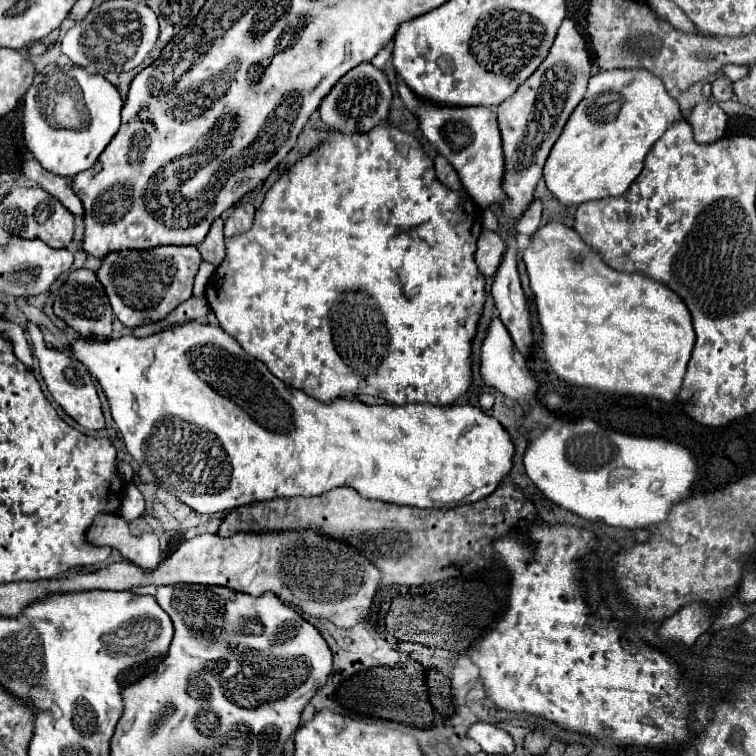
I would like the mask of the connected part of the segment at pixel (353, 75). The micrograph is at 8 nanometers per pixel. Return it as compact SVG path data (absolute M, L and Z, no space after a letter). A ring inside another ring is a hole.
M361 63L359 67L351 69L347 75L343 75L337 85L331 89L331 93L321 101L319 113L323 123L341 133L355 133L355 131L369 131L379 121L385 121L389 117L389 105L391 105L393 93L389 87L389 81L383 71L375 69L371 63Z

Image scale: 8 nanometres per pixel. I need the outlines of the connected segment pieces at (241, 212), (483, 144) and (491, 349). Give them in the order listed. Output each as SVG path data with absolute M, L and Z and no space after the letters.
M251 203L235 205L233 213L225 221L225 237L233 237L249 231L253 223L253 215L255 215L255 207Z
M397 83L397 91L405 105L415 113L419 119L419 127L429 143L435 145L435 149L453 165L457 171L461 185L465 191L483 207L499 205L507 199L503 191L503 171L505 171L505 159L503 159L503 147L501 147L501 133L497 127L497 115L491 109L483 107L437 107L427 105L411 93L403 83Z
M499 319L491 321L489 333L487 333L483 347L481 347L481 375L483 375L487 385L495 387L503 395L507 395L507 397L511 397L511 399L515 399L523 405L529 405L535 399L537 383L535 383L535 379L531 377L531 373L525 365L525 357L517 351L517 347L511 341L511 335L507 333L505 325Z

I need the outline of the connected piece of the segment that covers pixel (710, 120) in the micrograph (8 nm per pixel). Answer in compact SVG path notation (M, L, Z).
M715 101L699 103L687 121L693 127L697 143L713 143L721 139L727 127L727 115Z

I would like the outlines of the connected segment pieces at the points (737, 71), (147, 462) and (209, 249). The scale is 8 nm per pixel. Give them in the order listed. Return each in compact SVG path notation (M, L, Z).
M725 65L725 67L723 67L723 73L725 73L725 77L729 77L731 81L739 81L743 75L747 75L747 69L749 69L749 67L745 67L745 65Z
M191 321L185 325L175 325L173 329L149 335L145 339L137 339L133 335L121 337L117 341L107 343L89 343L85 339L73 341L71 347L73 355L87 365L87 369L93 373L93 377L101 383L109 405L113 419L123 435L127 451L133 455L133 459L139 463L139 479L147 483L159 485L163 491L169 491L177 499L181 499L185 505L189 505L197 513L219 513L219 511L231 511L241 505L249 505L255 501L275 499L275 497L311 497L321 495L335 487L353 487L361 497L365 499L379 499L385 503L395 505L409 505L409 507L425 507L425 509L453 509L465 503L473 503L479 499L485 499L495 491L495 487L503 481L503 477L511 471L511 459L513 459L513 443L507 431L499 425L499 421L481 409L473 405L451 405L451 407L433 407L429 403L407 403L407 405L365 405L359 401L349 399L335 399L331 403L321 403L309 395L305 395L299 389L287 387L283 381L279 381L261 361L247 355L247 351L221 327L213 327L207 323Z
M217 217L211 225L211 231L207 233L205 241L197 247L201 257L213 265L219 265L225 255L225 241L223 241L223 219Z

